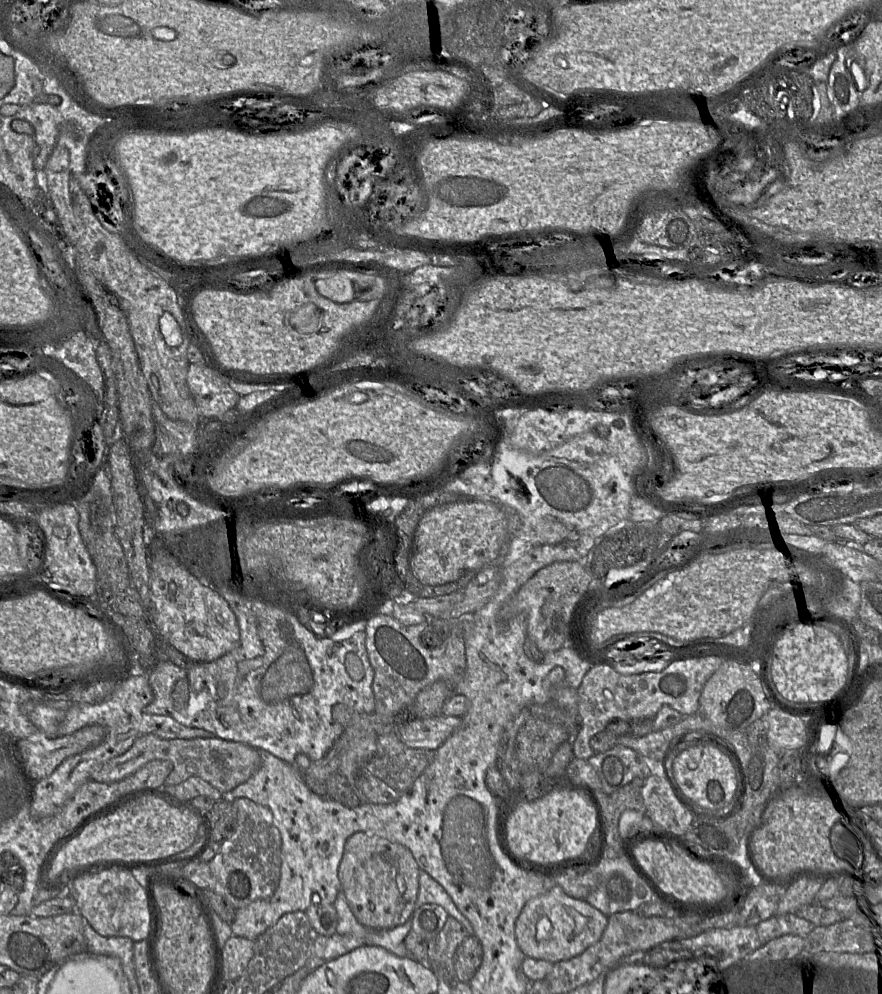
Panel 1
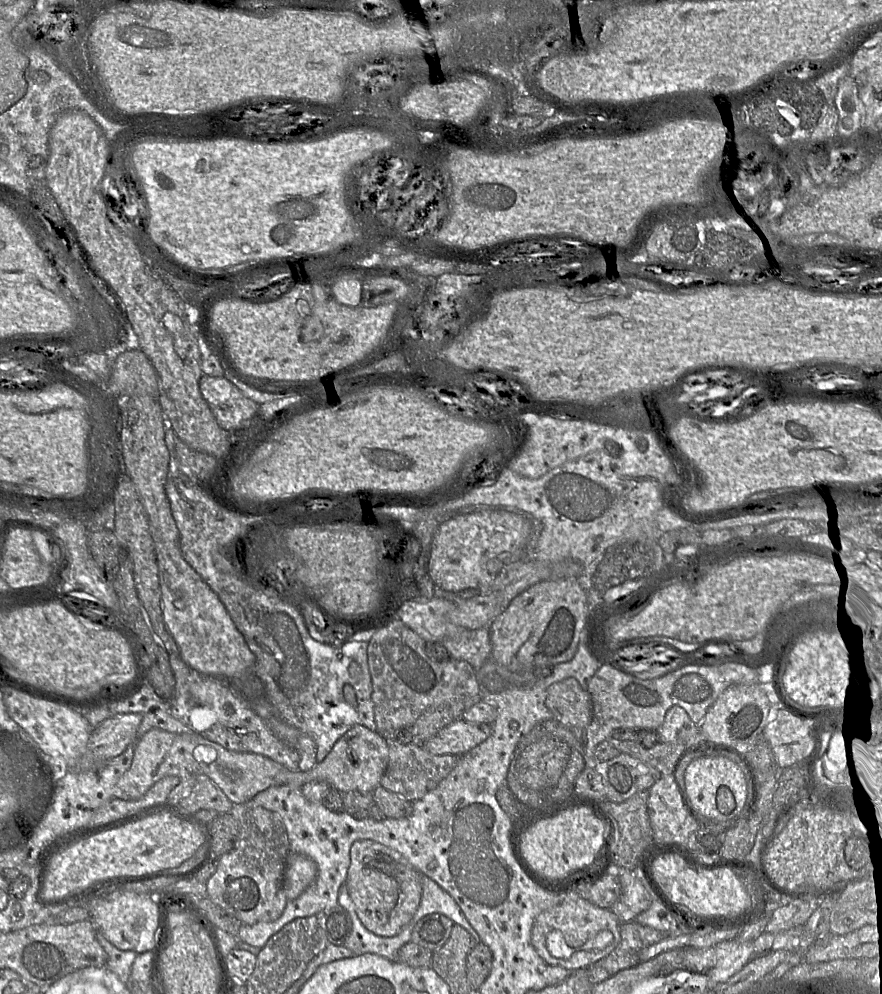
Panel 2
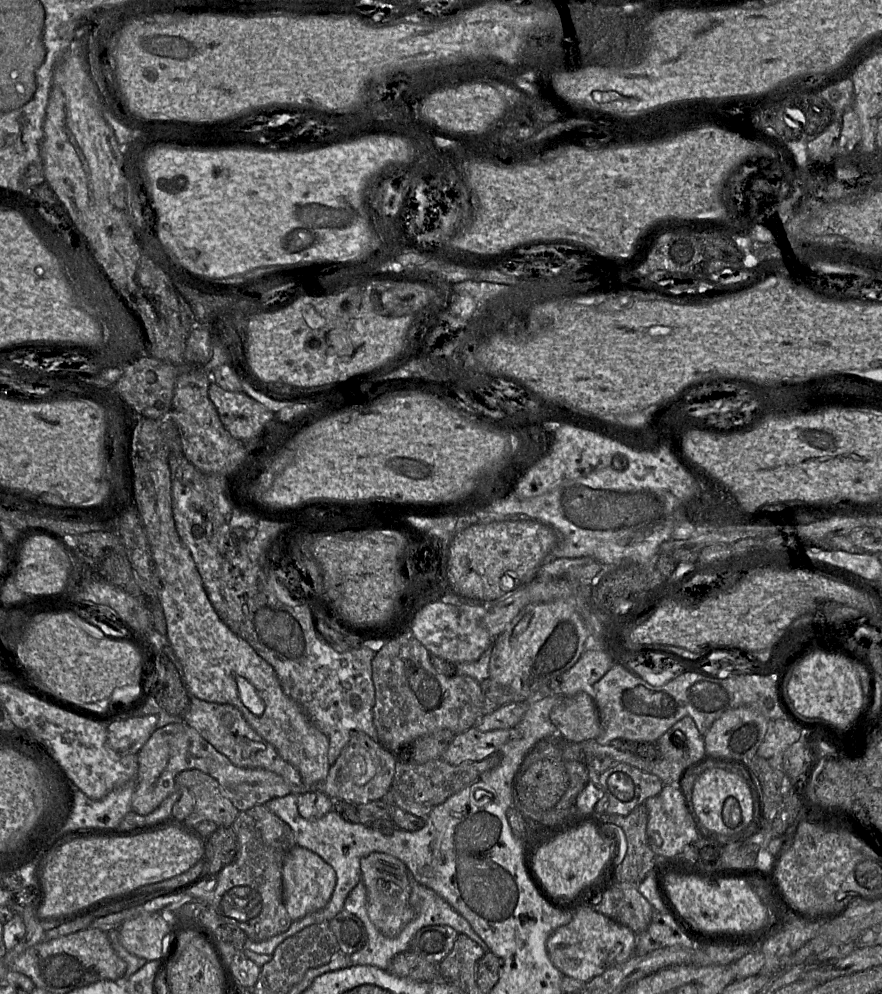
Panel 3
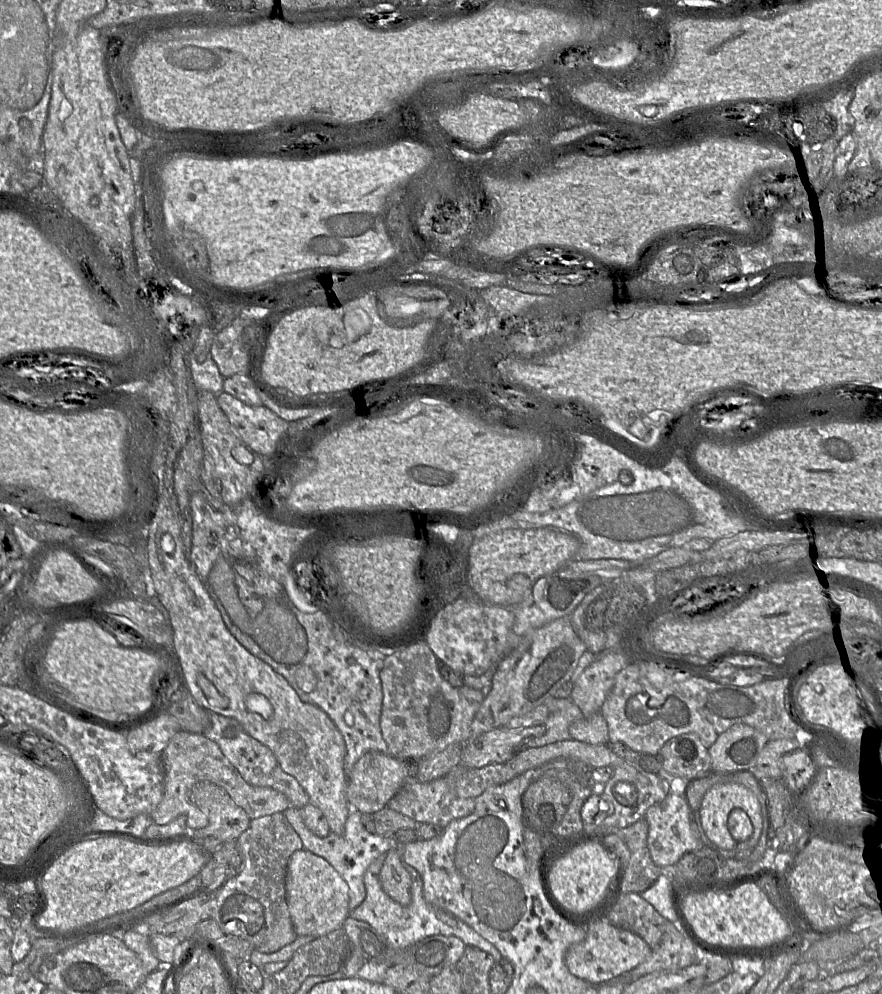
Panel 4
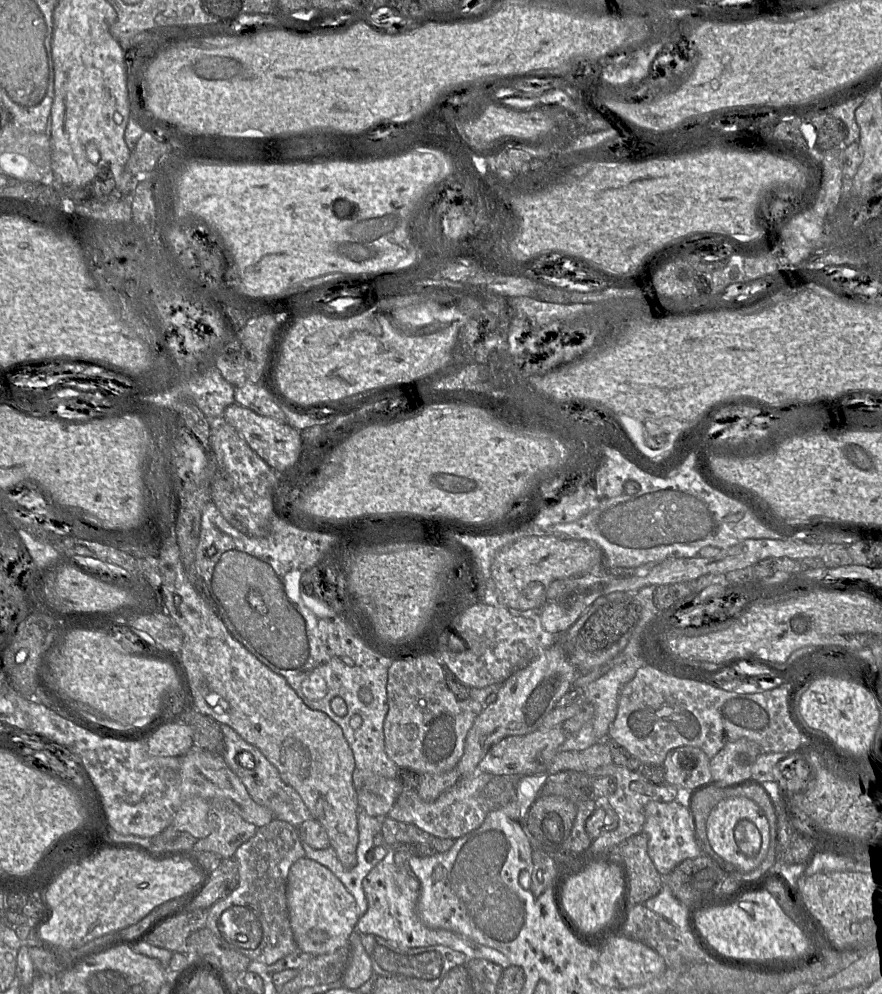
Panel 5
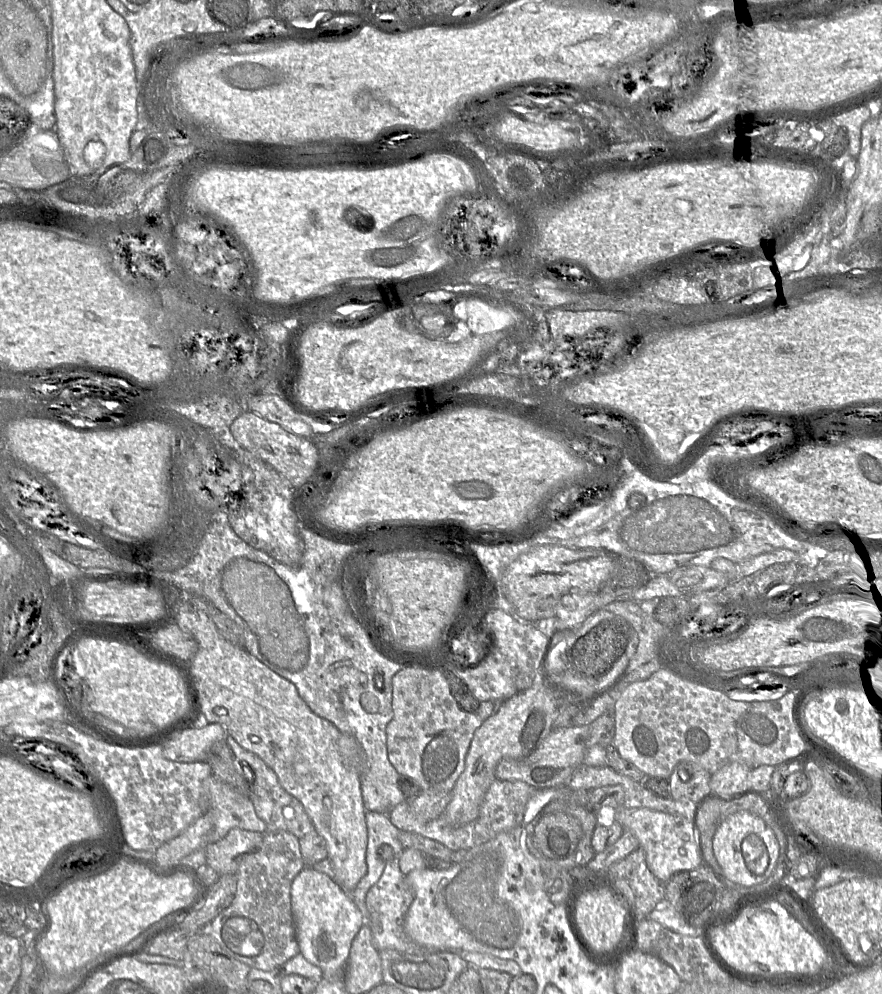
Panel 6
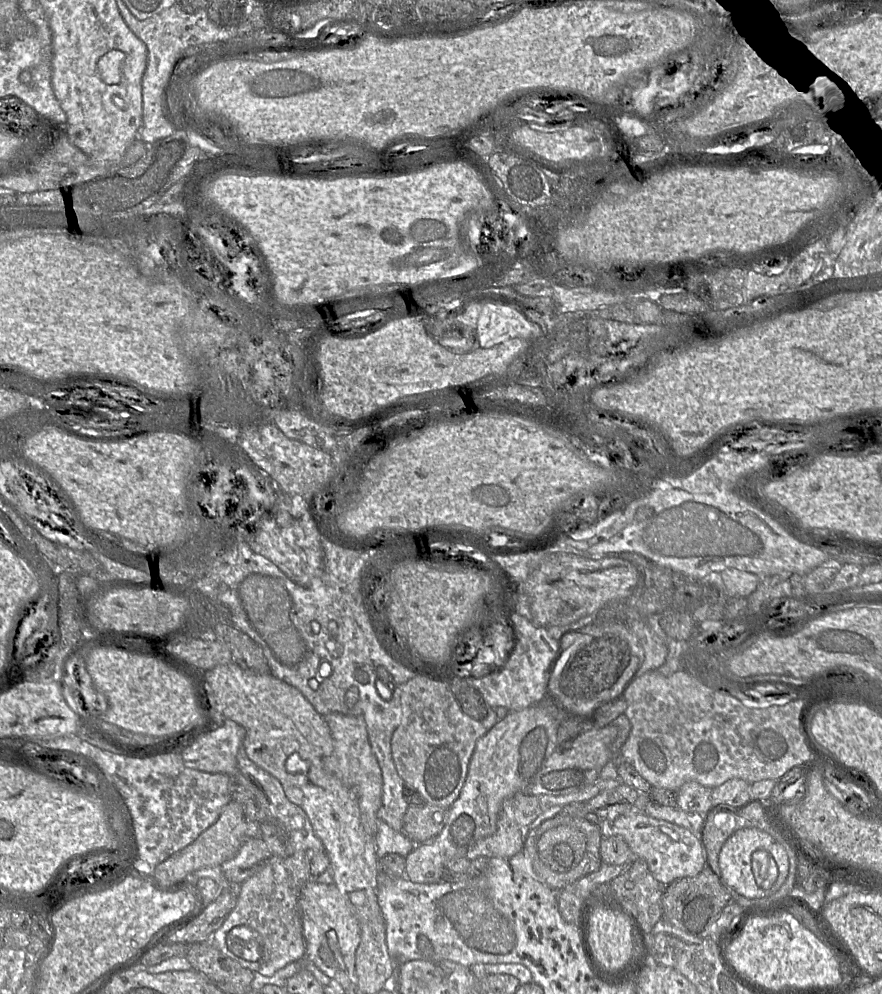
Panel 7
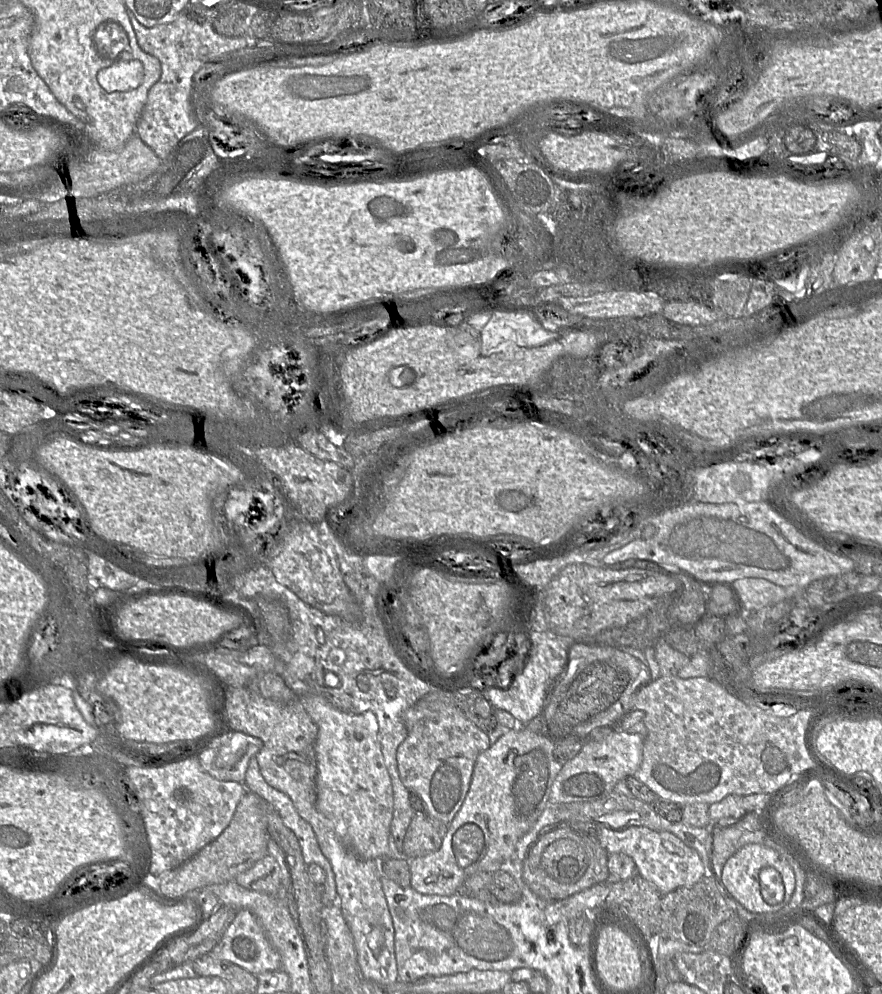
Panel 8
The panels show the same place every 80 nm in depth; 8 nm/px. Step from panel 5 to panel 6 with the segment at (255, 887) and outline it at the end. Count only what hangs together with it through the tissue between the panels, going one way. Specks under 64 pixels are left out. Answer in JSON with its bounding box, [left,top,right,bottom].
[207,831,306,972]

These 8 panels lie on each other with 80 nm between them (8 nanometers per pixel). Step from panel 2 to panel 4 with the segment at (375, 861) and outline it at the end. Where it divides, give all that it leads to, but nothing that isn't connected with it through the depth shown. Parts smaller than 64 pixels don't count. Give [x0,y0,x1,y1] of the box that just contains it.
[379,850,412,906]

